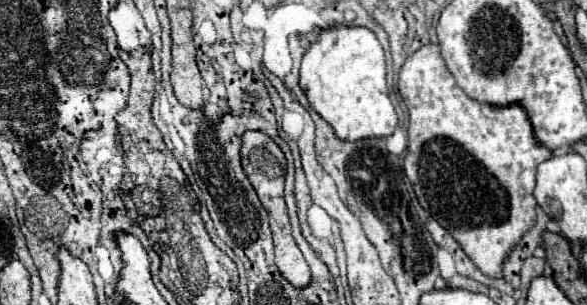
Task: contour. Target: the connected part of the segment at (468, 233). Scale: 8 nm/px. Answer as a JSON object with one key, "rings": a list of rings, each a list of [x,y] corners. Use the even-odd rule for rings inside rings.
{"rings":[[[429,43],[405,59],[397,87],[409,109],[409,147],[403,169],[421,207],[455,237],[465,255],[485,275],[501,277],[505,257],[519,243],[521,235],[535,223],[535,167],[551,159],[553,151],[537,143],[533,127],[521,105],[495,107],[471,99],[455,83],[451,71],[447,71],[437,43]]]}

